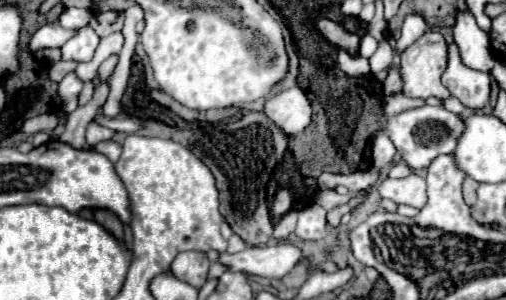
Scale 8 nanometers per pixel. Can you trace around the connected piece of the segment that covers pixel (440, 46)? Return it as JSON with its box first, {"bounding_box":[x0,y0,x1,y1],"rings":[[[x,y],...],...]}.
{"bounding_box":[401,30,449,100],"rings":[[[427,30],[415,44],[411,44],[403,54],[401,54],[401,80],[403,80],[403,94],[411,98],[421,98],[427,100],[429,96],[435,98],[449,98],[449,90],[441,84],[441,74],[447,68],[447,42],[439,32]]]}

